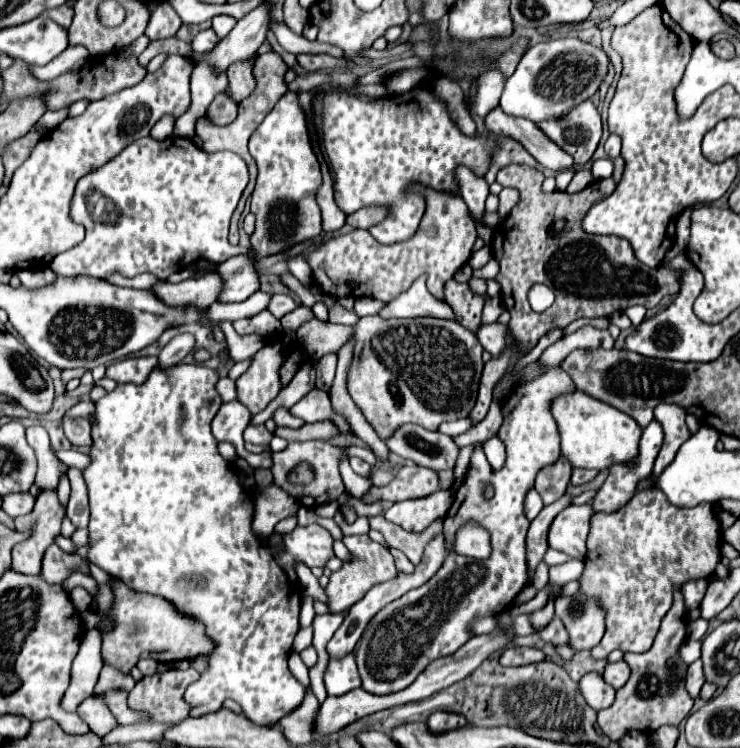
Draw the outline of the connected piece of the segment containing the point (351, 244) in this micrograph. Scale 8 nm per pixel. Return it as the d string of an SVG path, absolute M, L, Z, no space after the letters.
M419 182L411 183L409 188L412 192L419 192L427 202L421 228L411 240L383 246L367 230L354 229L345 236L321 244L315 252L309 254L307 262L311 264L315 284L319 284L325 294L331 294L335 298L369 296L391 302L401 292L411 288L421 274L425 274L429 292L437 298L443 298L445 282L471 256L471 248L477 238L475 220L459 194L439 192Z

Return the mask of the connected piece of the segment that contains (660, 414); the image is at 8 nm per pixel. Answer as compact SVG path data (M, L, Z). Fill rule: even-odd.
M659 404L655 408L655 418L665 430L665 442L653 466L653 474L657 476L657 472L663 472L663 466L673 462L679 446L691 436L691 432L685 426L685 410L679 404Z

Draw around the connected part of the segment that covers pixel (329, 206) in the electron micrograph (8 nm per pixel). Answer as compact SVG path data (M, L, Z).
M323 166L323 184L319 188L319 208L323 212L323 231L333 232L340 229L345 223L347 215L335 202L333 178L327 166Z

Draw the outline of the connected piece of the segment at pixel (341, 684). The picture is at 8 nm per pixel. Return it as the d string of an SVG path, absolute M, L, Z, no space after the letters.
M347 654L341 660L329 662L329 668L325 672L325 688L329 696L341 696L353 688L361 686L361 676L355 664L353 654Z

